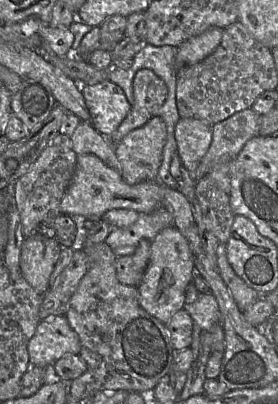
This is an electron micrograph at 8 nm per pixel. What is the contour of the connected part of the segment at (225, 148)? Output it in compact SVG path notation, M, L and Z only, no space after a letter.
M252 108L237 112L212 126L212 142L196 171L196 183L219 161L232 160L246 142L258 136L261 115Z

